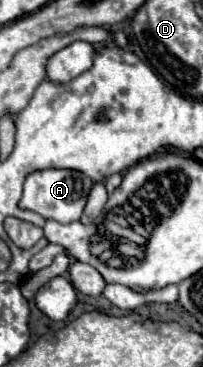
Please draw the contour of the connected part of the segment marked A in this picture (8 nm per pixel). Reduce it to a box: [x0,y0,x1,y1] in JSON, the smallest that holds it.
[20,170,92,222]

